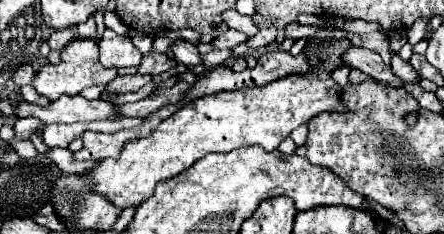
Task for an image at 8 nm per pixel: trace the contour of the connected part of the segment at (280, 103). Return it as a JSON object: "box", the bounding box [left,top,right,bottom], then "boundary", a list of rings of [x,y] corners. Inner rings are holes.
{"box":[83,29,349,209],"boundary":[[[335,29],[329,39],[303,51],[311,65],[317,65],[309,75],[287,75],[265,87],[249,87],[239,91],[219,91],[199,97],[171,117],[159,123],[149,137],[127,141],[119,159],[103,159],[83,177],[91,181],[91,189],[119,209],[139,207],[155,189],[159,181],[177,177],[207,153],[229,153],[247,145],[261,145],[273,151],[279,143],[301,123],[307,123],[321,111],[345,111],[339,101],[341,89],[331,79],[331,71],[341,67],[341,53],[349,47],[345,31]]]}

